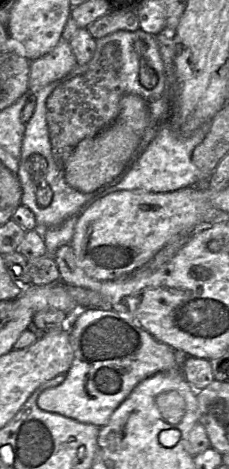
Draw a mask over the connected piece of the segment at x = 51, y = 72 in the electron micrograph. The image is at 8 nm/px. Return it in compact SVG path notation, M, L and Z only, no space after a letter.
M60 40L46 55L30 61L29 91L37 93L48 84L69 74L77 66L70 43Z

